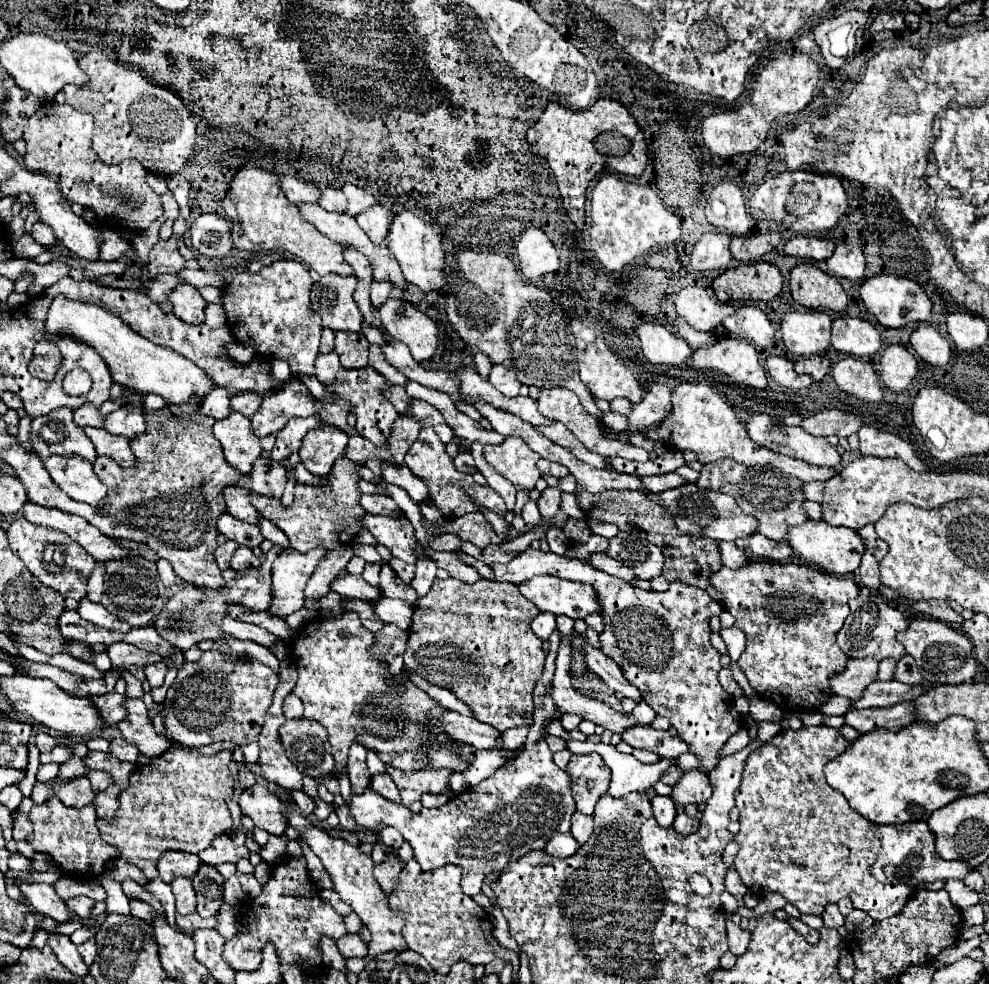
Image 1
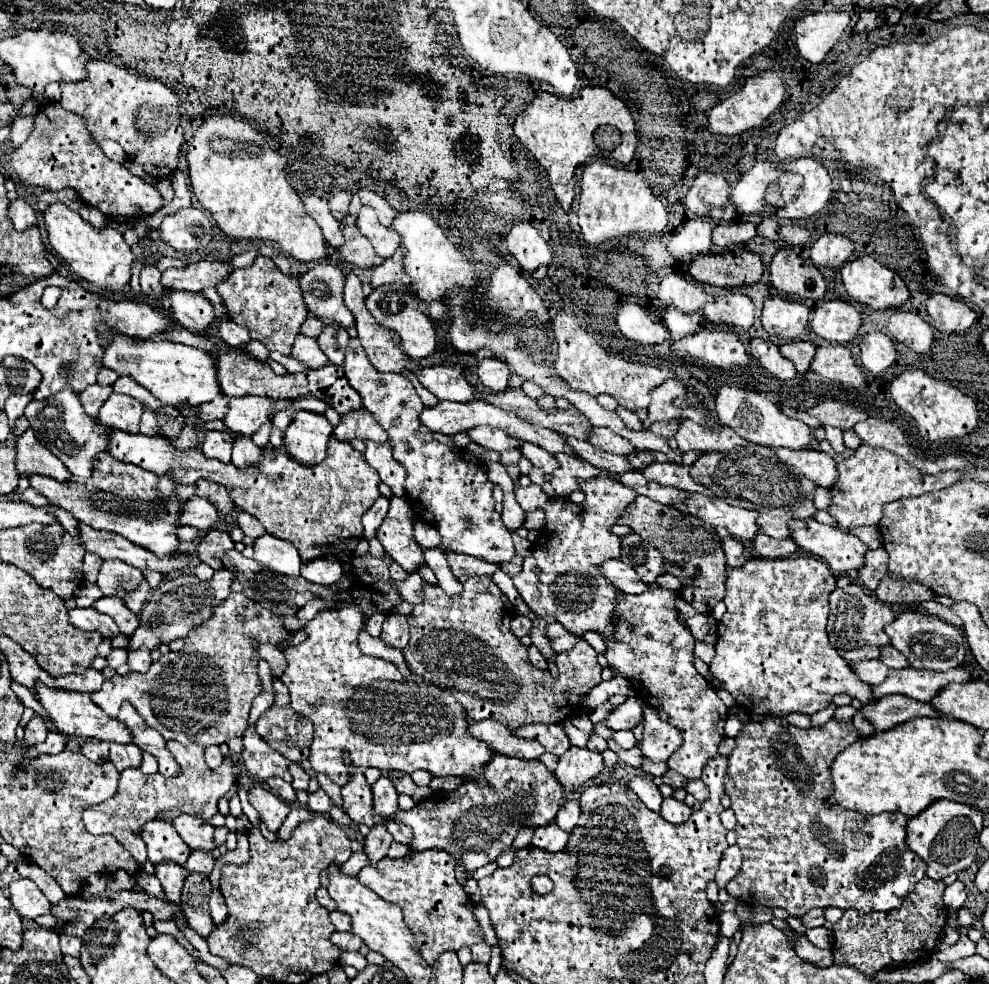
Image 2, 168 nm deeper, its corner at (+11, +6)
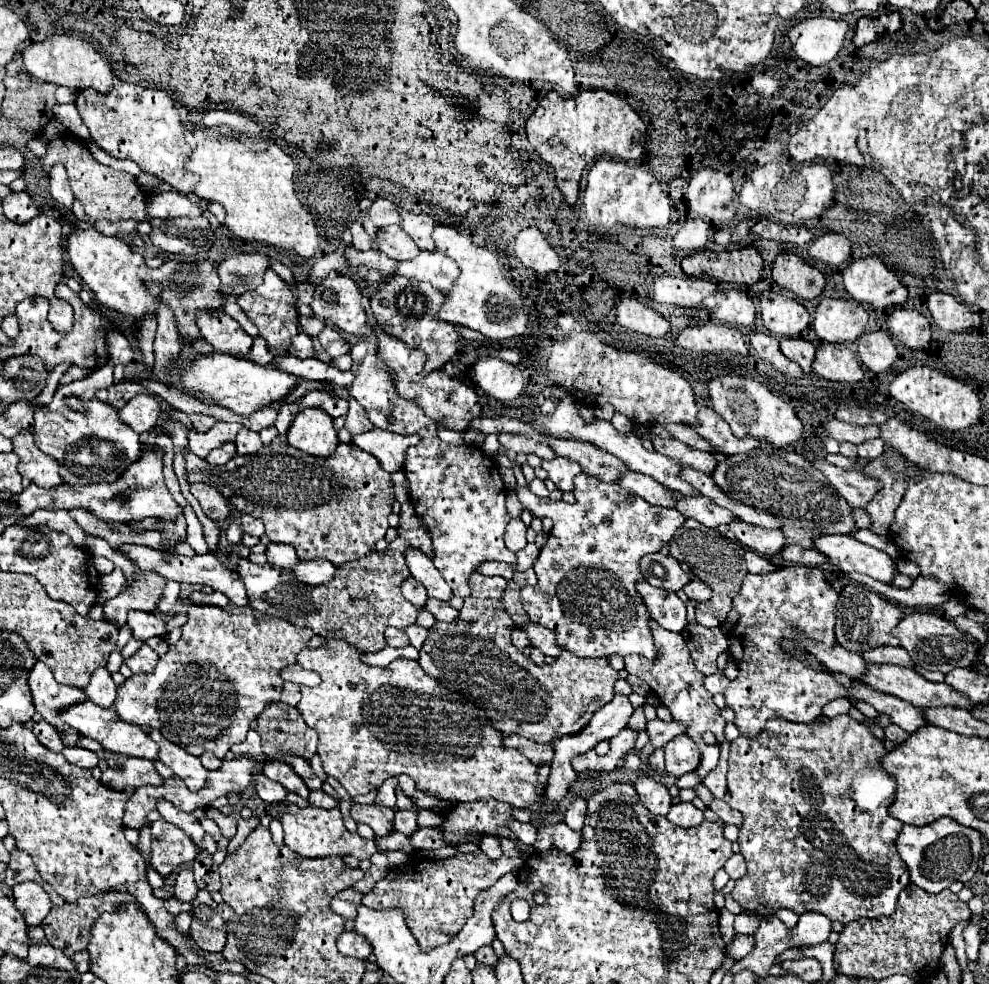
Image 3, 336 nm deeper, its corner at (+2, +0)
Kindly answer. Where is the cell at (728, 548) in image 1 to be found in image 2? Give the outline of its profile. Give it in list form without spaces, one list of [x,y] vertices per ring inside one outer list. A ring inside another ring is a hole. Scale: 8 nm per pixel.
[[[728,538],[722,542],[722,548],[724,548],[724,554],[726,554],[726,560],[728,560],[728,566],[734,568],[734,566],[742,566],[746,562],[744,558],[744,544],[734,540],[734,538]]]

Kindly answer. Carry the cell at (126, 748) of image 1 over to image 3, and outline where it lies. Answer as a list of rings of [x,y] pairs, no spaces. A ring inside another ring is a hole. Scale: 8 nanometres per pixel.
[[[127,758],[127,762],[121,766],[121,770],[107,768],[101,776],[101,782],[109,788],[121,790],[125,786],[139,788],[139,786],[161,786],[163,778],[155,770],[151,760],[143,758]]]

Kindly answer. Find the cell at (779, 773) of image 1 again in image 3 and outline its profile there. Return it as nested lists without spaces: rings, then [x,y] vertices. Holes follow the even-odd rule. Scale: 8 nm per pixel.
[[[837,716],[833,720],[825,722],[789,722],[783,718],[773,718],[765,724],[765,730],[755,738],[749,740],[745,736],[739,736],[735,742],[731,742],[731,754],[729,754],[729,772],[727,772],[727,786],[731,792],[729,806],[739,810],[745,818],[745,824],[739,830],[739,846],[741,854],[747,862],[747,874],[735,882],[733,888],[733,898],[743,906],[747,912],[755,912],[759,916],[773,916],[777,910],[787,908],[793,910],[797,916],[805,912],[819,912],[827,916],[831,922],[839,920],[841,924],[849,924],[857,918],[879,918],[879,916],[889,916],[895,912],[897,906],[897,896],[903,888],[909,886],[909,870],[905,862],[897,856],[895,850],[895,838],[903,828],[903,822],[893,818],[887,808],[893,804],[893,794],[895,794],[895,782],[893,776],[883,770],[881,758],[887,754],[883,742],[871,736],[871,732],[853,720],[851,716]]]

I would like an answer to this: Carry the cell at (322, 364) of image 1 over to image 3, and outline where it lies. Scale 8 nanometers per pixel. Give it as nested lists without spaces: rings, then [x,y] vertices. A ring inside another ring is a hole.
[[[297,334],[297,338],[293,338],[291,346],[289,346],[289,356],[295,358],[315,358],[313,352],[313,340],[307,334]]]

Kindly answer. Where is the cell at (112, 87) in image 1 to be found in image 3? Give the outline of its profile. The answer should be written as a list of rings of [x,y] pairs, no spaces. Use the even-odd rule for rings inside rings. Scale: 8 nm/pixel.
[[[117,80],[109,94],[99,94],[95,90],[83,90],[77,94],[77,108],[83,124],[89,128],[91,138],[109,156],[119,160],[133,160],[141,170],[155,174],[163,182],[171,184],[177,192],[189,194],[195,190],[197,176],[185,168],[191,156],[191,148],[183,136],[183,124],[173,106],[173,94],[141,88],[123,80]]]

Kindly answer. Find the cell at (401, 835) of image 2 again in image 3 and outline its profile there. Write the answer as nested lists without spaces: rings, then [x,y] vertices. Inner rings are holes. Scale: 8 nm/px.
[[[419,828],[411,836],[411,844],[415,850],[437,850],[447,846],[447,842],[441,838],[441,828]]]

